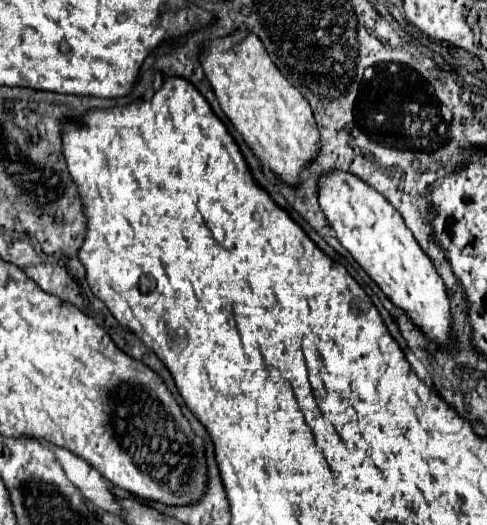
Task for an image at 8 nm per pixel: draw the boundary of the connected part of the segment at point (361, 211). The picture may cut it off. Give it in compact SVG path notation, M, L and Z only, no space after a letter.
M329 171L325 175L319 175L317 181L317 193L319 193L319 205L329 221L329 225L335 229L339 243L353 255L353 259L367 271L367 275L381 287L381 291L401 309L407 311L411 321L423 329L427 337L431 337L437 343L451 343L451 317L449 317L449 297L445 291L445 285L435 271L431 259L421 251L419 243L415 241L413 233L407 229L401 213L375 189L371 189L365 181L355 177L349 171Z

